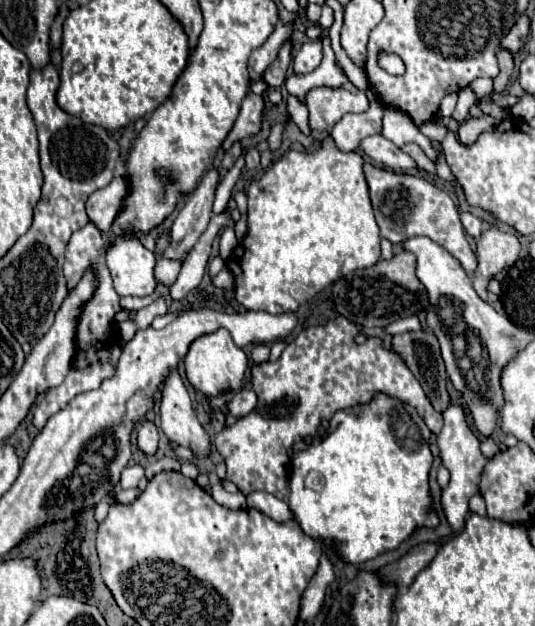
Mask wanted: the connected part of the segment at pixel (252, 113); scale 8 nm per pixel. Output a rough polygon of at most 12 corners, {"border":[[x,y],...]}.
{"border":[[248,92],[234,128],[222,144],[228,150],[238,140],[262,128],[264,98]]}

